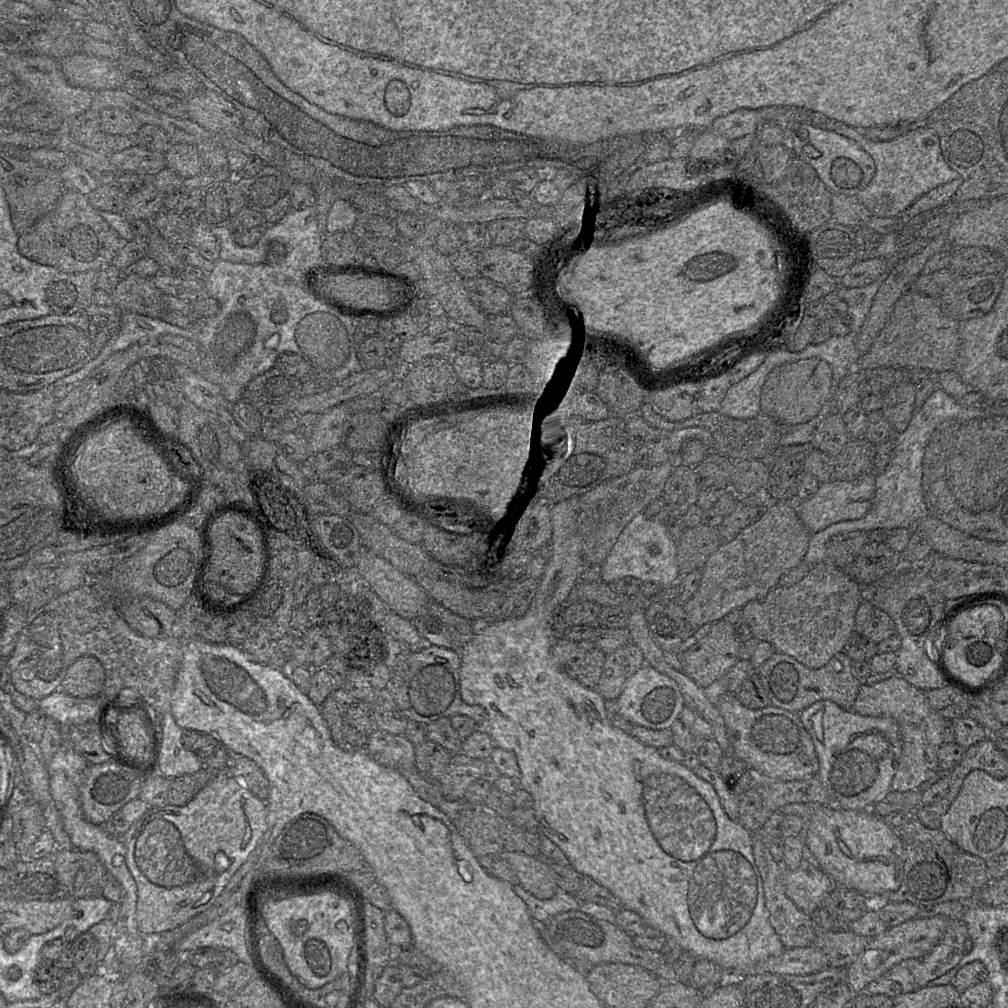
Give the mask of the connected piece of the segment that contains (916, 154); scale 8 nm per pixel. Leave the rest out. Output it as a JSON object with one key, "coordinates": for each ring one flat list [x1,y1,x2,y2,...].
{"coordinates":[[839,121,825,122,824,129,836,132,855,141,874,160,876,171,873,179,866,188,856,196,865,205,873,216,889,218,901,216,904,211,922,195,928,193,939,185,960,178,960,175,952,170,945,162,941,150,940,141,936,133,921,123,917,128,889,141,871,141,864,135,864,131,855,129]]}

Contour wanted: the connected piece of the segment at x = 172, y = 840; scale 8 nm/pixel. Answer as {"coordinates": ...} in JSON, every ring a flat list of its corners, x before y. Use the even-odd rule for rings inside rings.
{"coordinates":[[221,776,208,783,196,796,183,806,166,805,151,807,122,836,126,847,126,864,137,887,137,923,140,932,158,933,173,930,192,917,208,909,220,896,231,877,247,860,267,829,267,804,252,794,246,786,233,776]]}

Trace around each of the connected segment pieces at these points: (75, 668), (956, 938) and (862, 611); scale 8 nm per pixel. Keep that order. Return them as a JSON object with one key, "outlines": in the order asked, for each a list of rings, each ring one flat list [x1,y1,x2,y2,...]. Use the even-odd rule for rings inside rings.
{"outlines":[[[85,655,79,657,75,662,68,667,66,670,65,676,61,682,60,690,65,693,79,698,87,698,87,697,100,697,105,698,106,696,101,696,102,691,105,685,105,670,101,662,94,656]],[[950,919,943,936,927,954,901,961,891,967,885,976,899,983,902,993,924,988,960,962,968,937,965,922,962,919]],[[862,601,855,616,855,632,878,644,894,632,890,616,869,602]]]}

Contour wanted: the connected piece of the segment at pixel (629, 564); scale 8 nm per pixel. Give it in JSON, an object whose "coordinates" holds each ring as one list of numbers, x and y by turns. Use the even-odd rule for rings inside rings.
{"coordinates":[[644,512,638,513,625,526,602,564,601,581,606,584,625,577,639,579,642,583,653,582,664,589,675,585,681,577,677,565,676,543,663,522,649,519]]}

